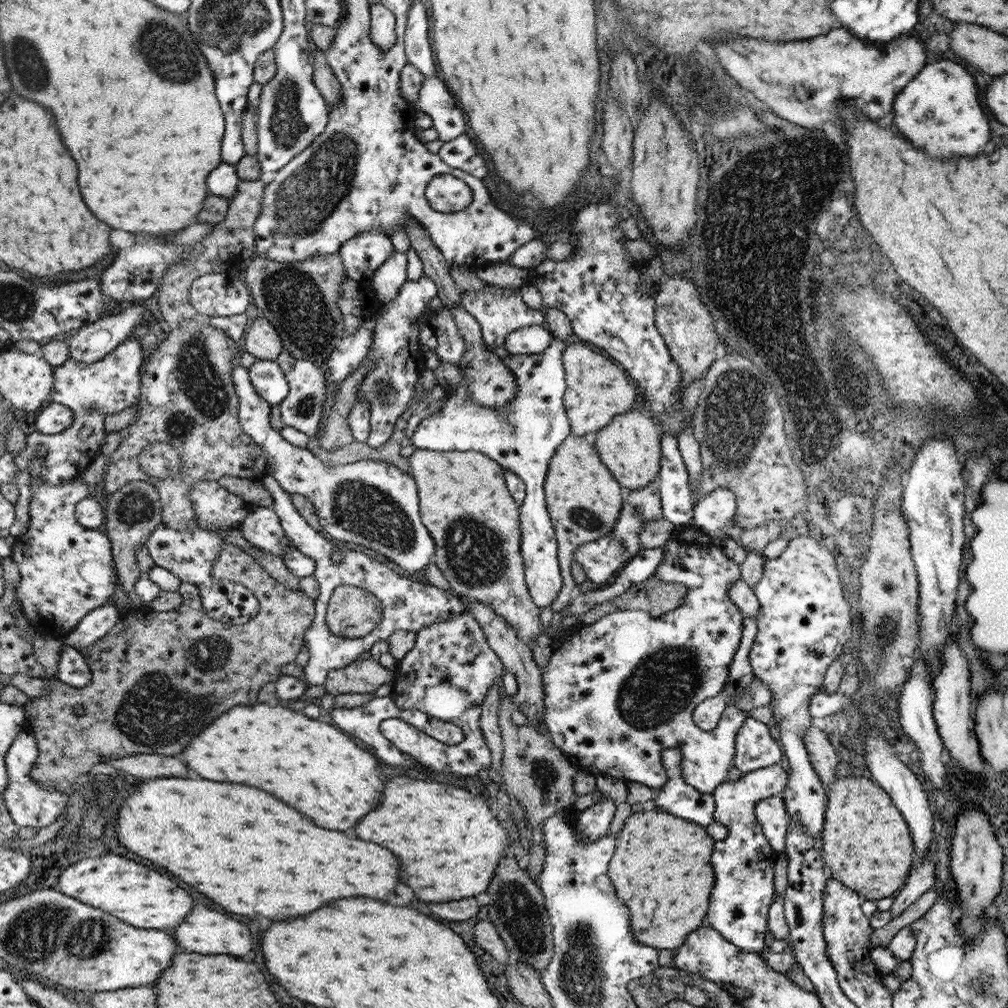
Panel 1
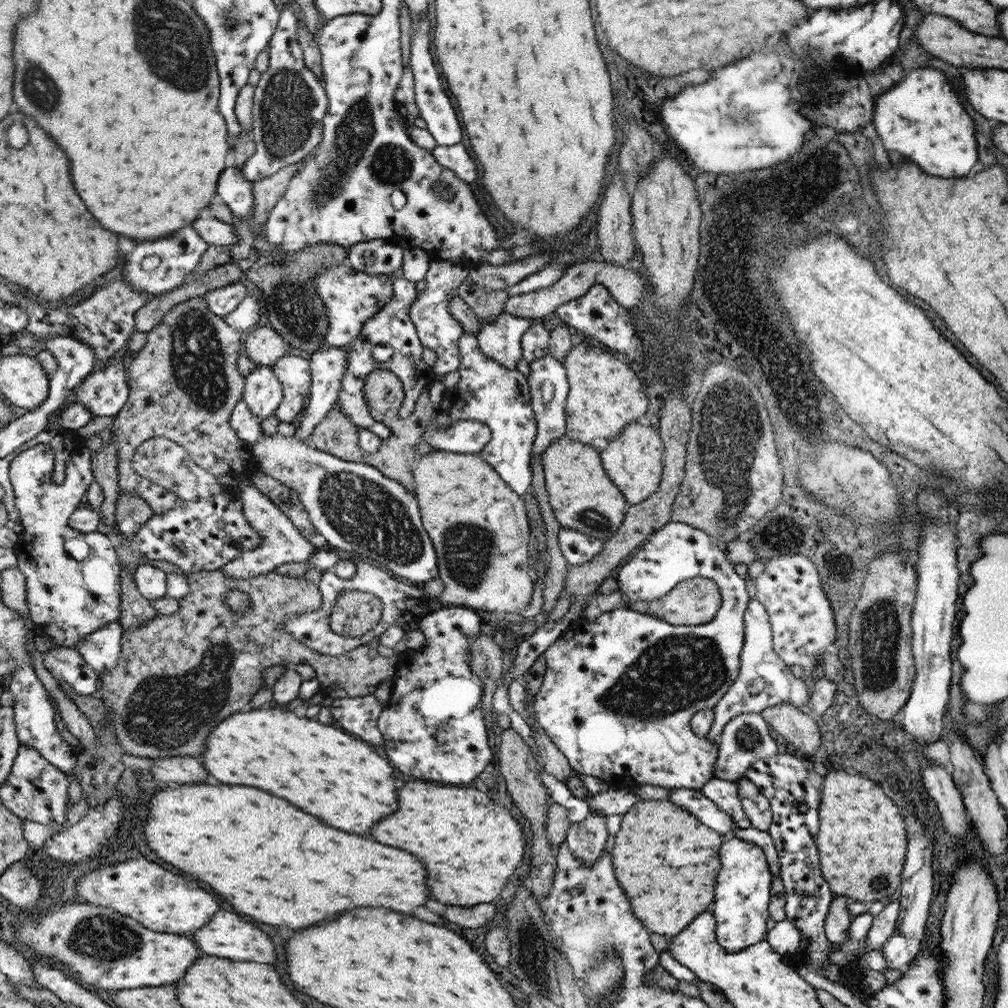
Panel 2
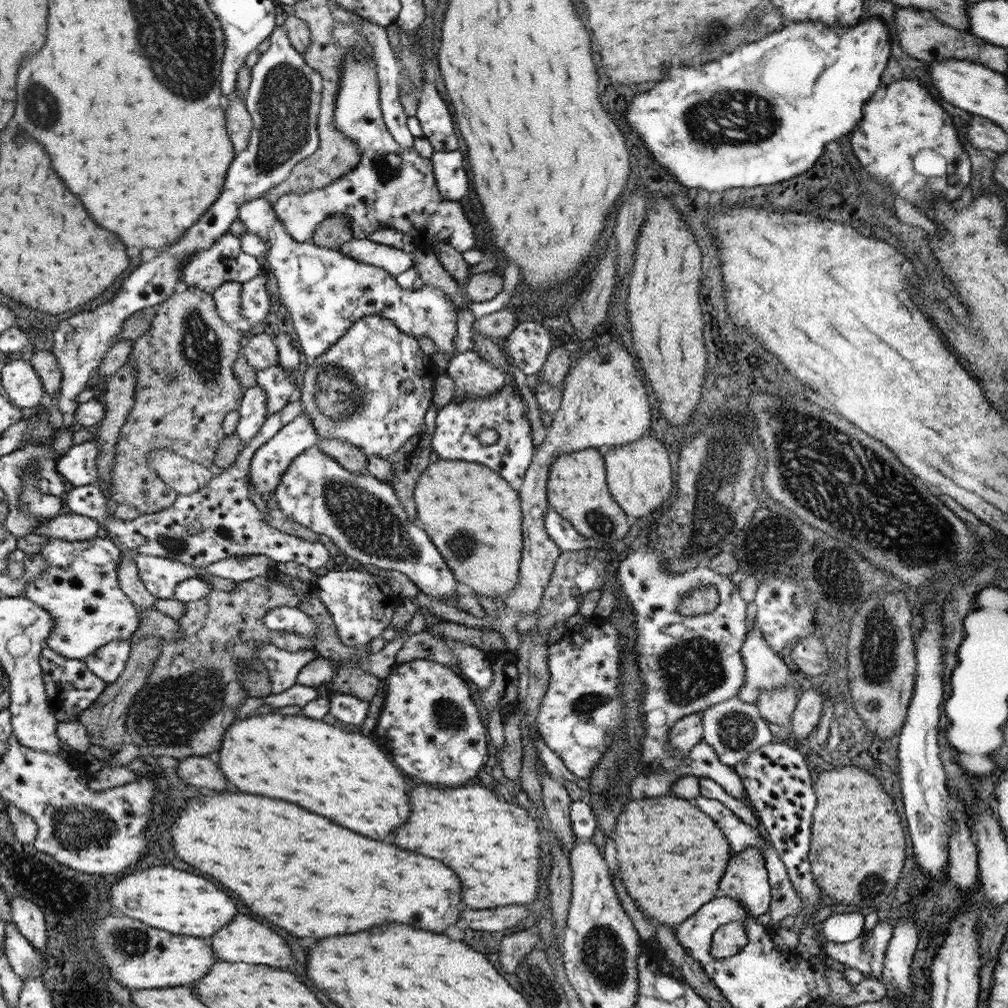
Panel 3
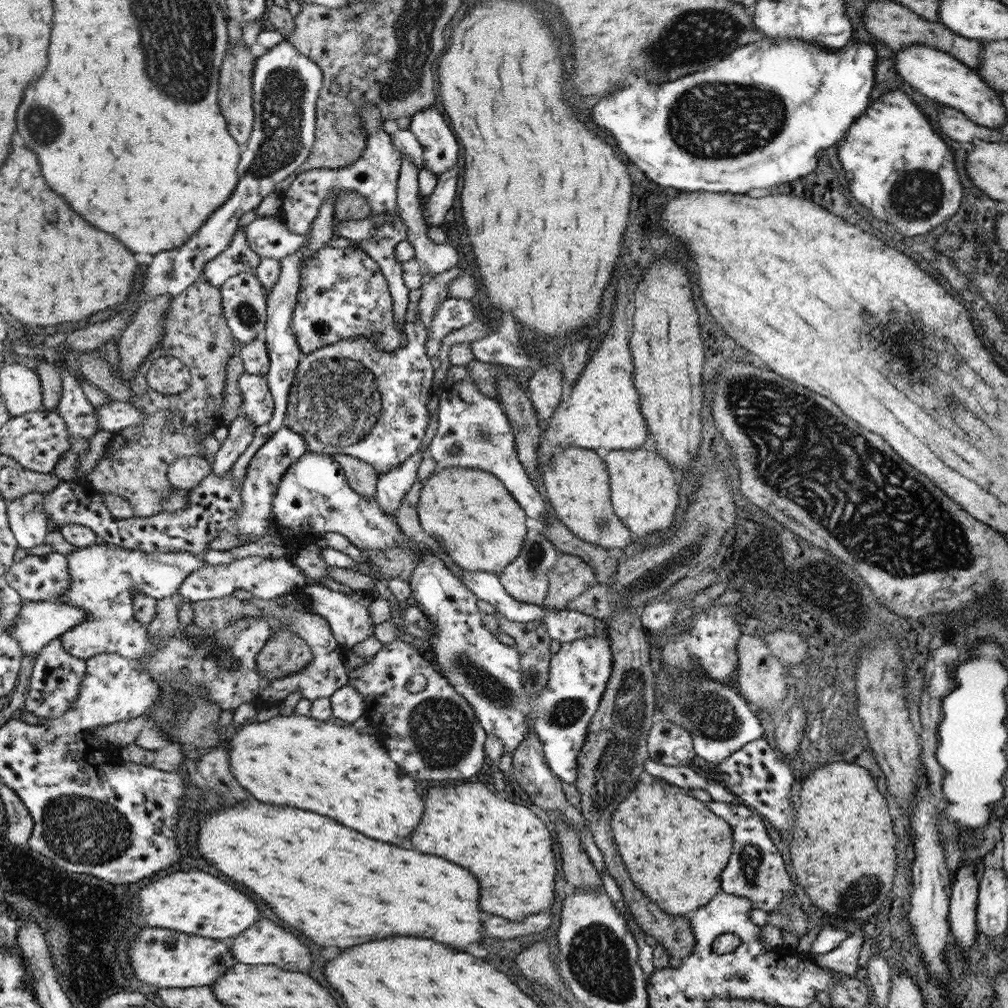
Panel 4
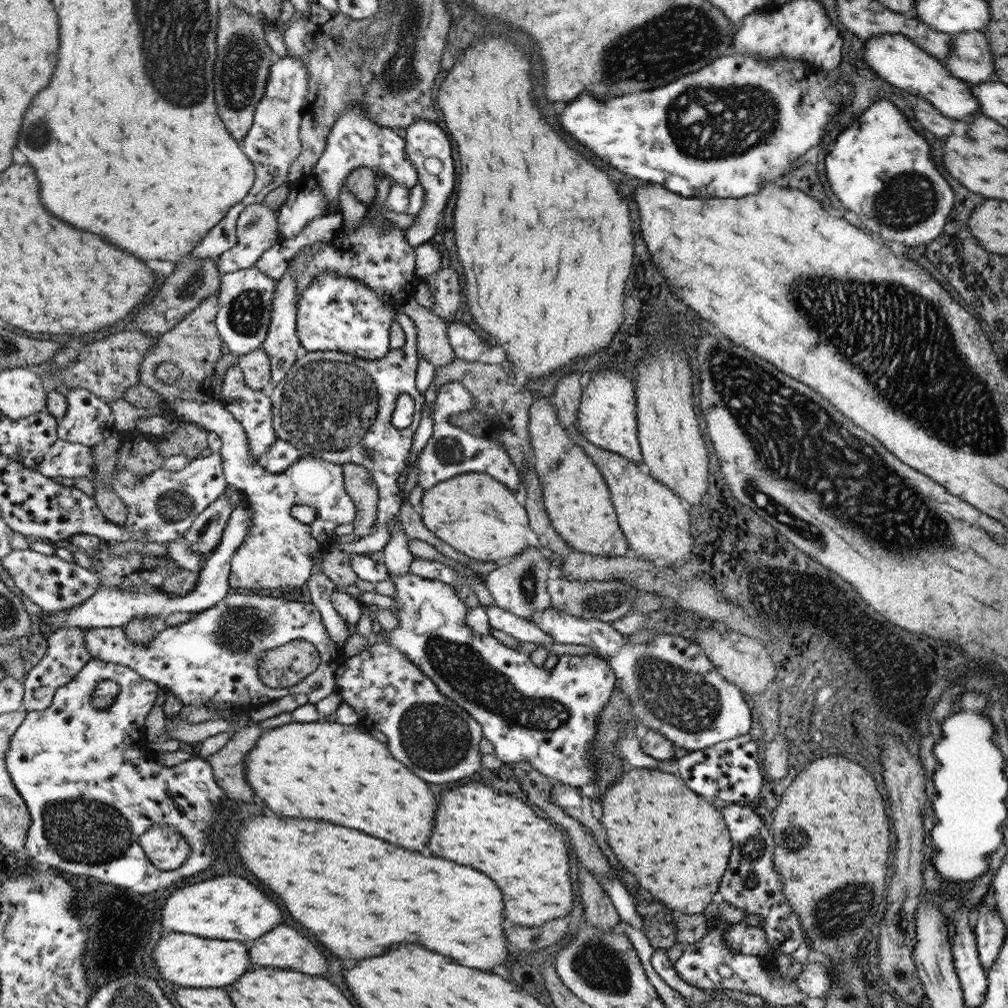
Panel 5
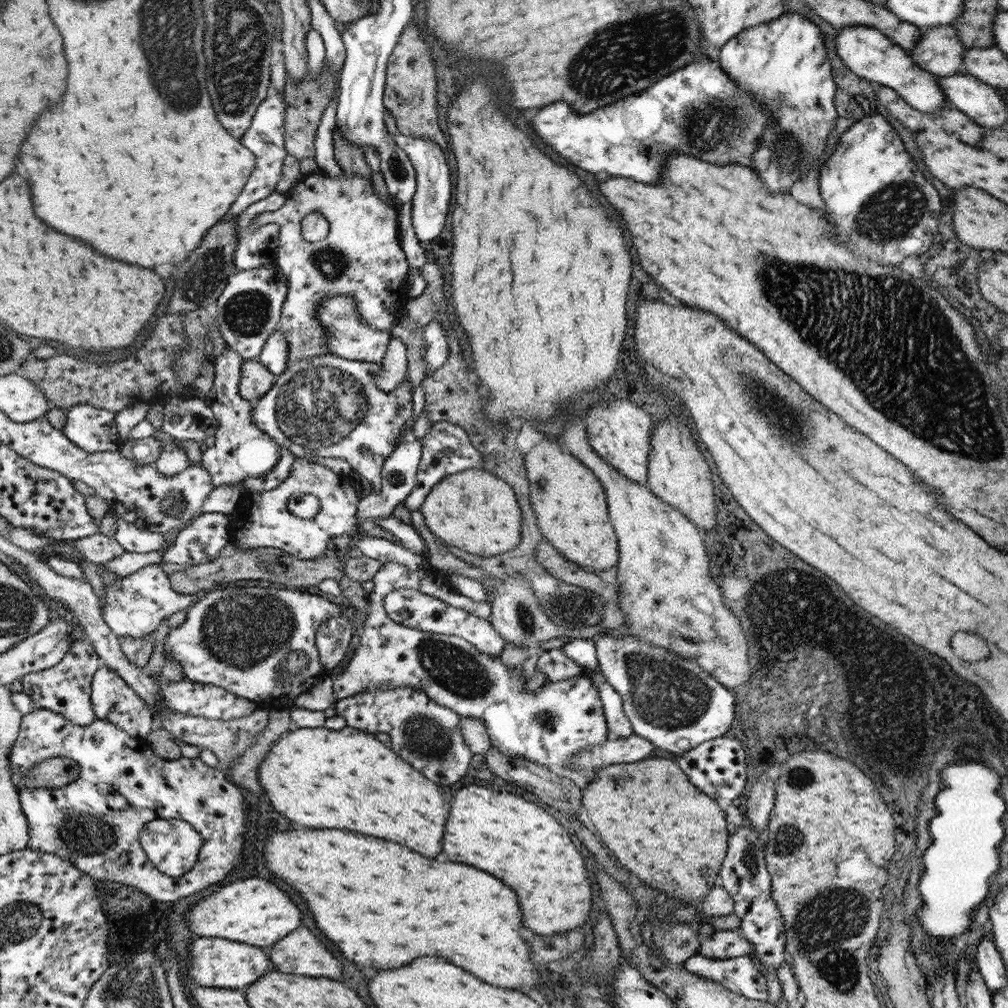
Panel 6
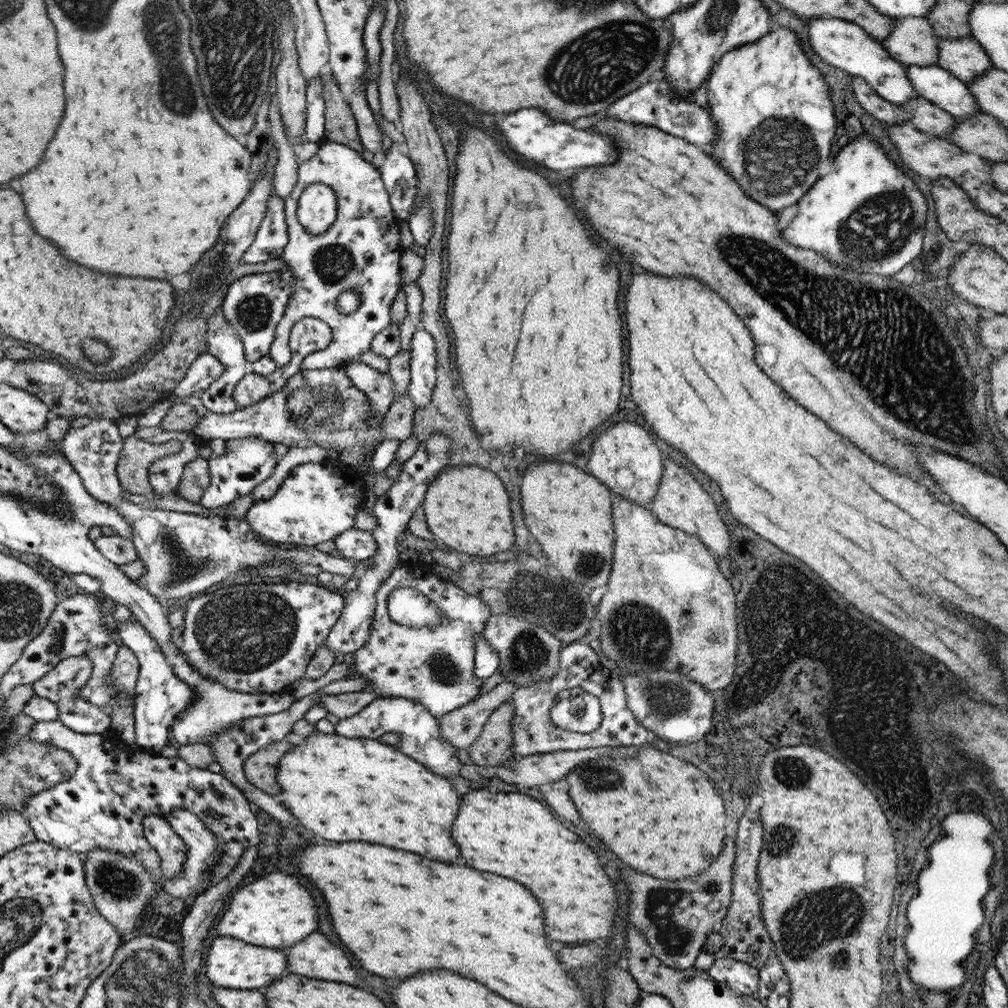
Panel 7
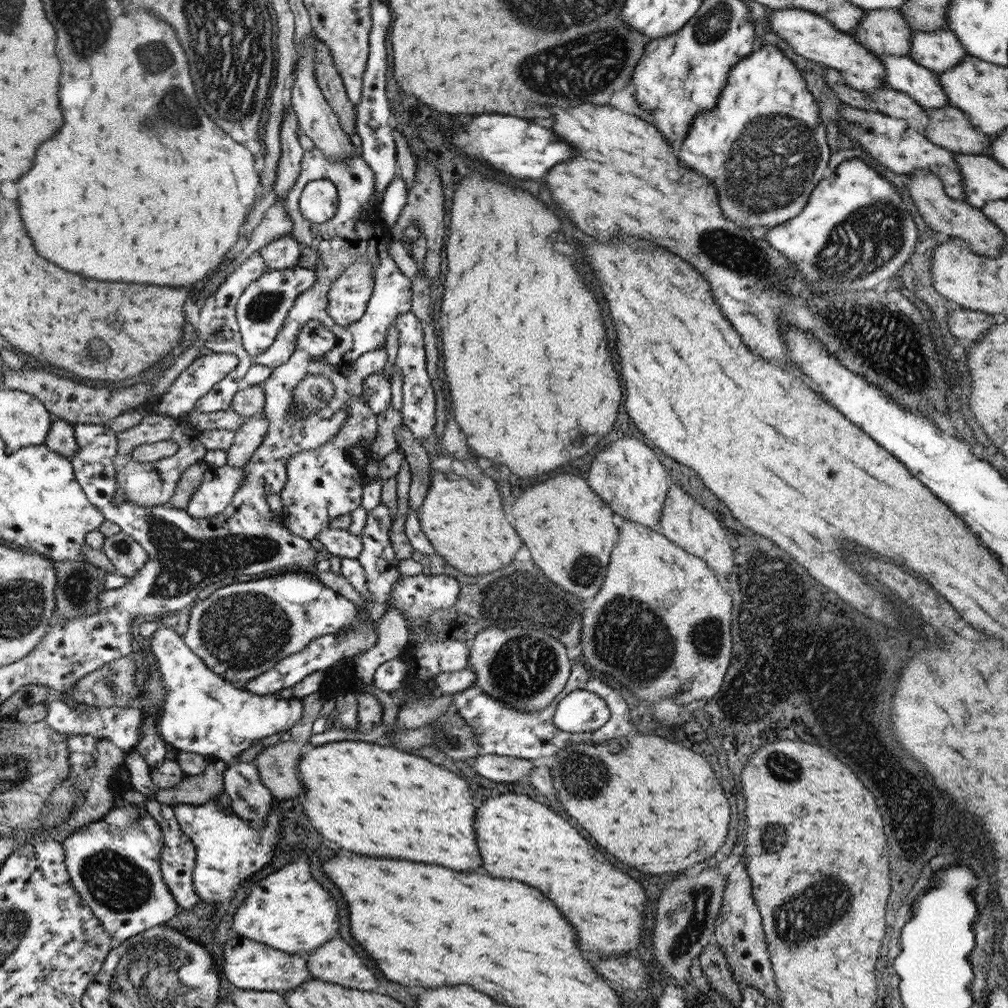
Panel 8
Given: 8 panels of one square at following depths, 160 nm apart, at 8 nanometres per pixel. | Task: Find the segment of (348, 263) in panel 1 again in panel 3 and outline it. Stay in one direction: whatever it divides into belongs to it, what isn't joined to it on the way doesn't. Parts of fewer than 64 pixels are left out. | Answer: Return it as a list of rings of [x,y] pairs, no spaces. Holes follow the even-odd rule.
[[[353,238],[342,243],[339,251],[356,261],[384,268],[386,272],[392,273],[395,277],[415,265],[412,253],[377,244],[368,238],[362,240]]]

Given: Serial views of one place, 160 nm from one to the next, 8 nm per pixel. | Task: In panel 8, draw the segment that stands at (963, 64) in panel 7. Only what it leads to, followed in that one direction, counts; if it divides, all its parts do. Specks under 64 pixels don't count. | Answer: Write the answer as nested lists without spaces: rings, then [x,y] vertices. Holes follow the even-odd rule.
[[[948,29],[934,32],[913,31],[911,35],[910,58],[932,72],[946,72],[947,68],[956,66],[969,55],[962,41]]]

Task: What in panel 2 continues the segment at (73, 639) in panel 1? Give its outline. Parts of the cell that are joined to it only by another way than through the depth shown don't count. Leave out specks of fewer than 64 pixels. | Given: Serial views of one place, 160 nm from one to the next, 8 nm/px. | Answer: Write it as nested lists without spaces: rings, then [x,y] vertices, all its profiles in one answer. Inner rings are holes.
[[[118,621],[105,624],[101,630],[94,631],[89,638],[81,644],[78,652],[84,660],[94,669],[99,677],[116,666],[120,658],[120,640],[124,626]]]

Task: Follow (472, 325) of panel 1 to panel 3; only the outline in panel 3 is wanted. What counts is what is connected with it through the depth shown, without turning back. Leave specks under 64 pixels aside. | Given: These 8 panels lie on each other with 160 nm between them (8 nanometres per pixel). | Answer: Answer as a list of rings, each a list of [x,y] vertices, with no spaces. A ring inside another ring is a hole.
[[[512,383],[505,384],[498,392],[485,397],[476,397],[476,404],[445,404],[438,407],[436,416],[436,426],[431,437],[431,448],[442,460],[465,460],[468,462],[483,464],[497,472],[504,480],[518,485],[526,474],[526,469],[531,463],[534,451],[534,442],[532,441],[532,432],[530,421],[525,412],[527,412],[526,403],[523,401],[516,385]],[[481,428],[491,428],[496,431],[497,441],[490,446],[484,446],[477,437],[477,432]]]

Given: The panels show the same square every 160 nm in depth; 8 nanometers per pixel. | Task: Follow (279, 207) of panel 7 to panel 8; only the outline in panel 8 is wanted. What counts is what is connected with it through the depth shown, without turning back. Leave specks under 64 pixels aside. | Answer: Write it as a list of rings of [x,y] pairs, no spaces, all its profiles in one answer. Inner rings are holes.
[[[290,234],[282,235],[258,250],[266,266],[271,269],[299,267],[302,245]]]

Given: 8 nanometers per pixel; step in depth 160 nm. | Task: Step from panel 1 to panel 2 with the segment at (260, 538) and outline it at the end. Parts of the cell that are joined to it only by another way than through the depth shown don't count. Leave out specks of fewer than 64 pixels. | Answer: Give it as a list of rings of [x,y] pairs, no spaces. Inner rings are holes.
[[[251,467],[246,476],[242,478],[240,491],[245,519],[249,521],[254,530],[259,532],[258,536],[261,536],[261,543],[256,548],[241,552],[238,557],[223,566],[222,570],[225,575],[237,579],[247,579],[259,574],[268,574],[274,571],[278,565],[287,562],[304,562],[309,560],[317,549],[300,534],[293,522],[255,487],[254,482],[252,482],[252,472],[254,471],[257,471],[257,469]]]

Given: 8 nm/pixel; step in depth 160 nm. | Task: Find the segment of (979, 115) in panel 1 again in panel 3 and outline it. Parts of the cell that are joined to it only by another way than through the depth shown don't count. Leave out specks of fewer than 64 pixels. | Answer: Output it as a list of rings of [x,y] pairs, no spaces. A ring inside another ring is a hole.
[[[899,80],[889,84],[884,98],[870,99],[865,104],[861,122],[851,132],[851,145],[860,160],[862,168],[872,178],[884,178],[888,186],[894,186],[902,199],[916,206],[918,210],[930,210],[936,200],[930,194],[942,194],[950,202],[958,200],[962,190],[970,182],[970,158],[958,138],[950,114],[934,99],[930,90],[918,80]]]

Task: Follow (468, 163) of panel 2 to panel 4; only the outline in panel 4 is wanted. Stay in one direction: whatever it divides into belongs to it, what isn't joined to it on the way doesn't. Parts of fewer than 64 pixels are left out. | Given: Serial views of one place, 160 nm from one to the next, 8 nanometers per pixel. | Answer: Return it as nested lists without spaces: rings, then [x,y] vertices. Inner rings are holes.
[[[450,167],[437,176],[437,183],[428,202],[423,206],[425,223],[445,226],[458,196],[458,170]]]

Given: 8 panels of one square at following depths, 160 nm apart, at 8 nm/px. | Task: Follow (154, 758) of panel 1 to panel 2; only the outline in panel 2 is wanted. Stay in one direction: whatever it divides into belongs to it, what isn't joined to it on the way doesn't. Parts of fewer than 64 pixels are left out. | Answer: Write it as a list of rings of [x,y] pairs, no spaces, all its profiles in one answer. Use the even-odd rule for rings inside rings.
[[[164,757],[155,759],[152,774],[162,782],[200,784],[208,778],[206,768],[194,758]]]

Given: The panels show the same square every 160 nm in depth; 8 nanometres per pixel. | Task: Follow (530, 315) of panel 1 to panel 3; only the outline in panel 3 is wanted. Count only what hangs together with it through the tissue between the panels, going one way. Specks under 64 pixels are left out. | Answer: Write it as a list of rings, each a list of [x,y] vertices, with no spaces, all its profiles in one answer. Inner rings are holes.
[[[476,351],[457,353],[454,355],[444,370],[455,382],[455,396],[460,398],[476,398],[493,395],[498,392],[507,382],[505,372],[487,360],[484,360]]]

